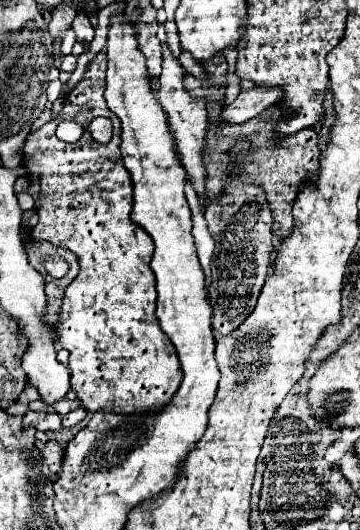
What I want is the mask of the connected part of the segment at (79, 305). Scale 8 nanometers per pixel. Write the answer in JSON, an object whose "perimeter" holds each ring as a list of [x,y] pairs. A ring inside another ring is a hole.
{"perimeter":[[[99,52],[89,64],[85,78],[75,86],[69,96],[65,96],[59,118],[47,122],[43,128],[27,136],[27,142],[23,146],[23,164],[29,172],[29,192],[35,198],[35,210],[39,214],[39,224],[33,228],[33,238],[37,242],[49,240],[55,246],[69,248],[77,254],[81,264],[79,276],[65,290],[63,308],[57,324],[59,344],[69,352],[71,390],[81,400],[81,406],[91,414],[99,410],[115,414],[161,412],[177,392],[183,380],[183,372],[175,348],[171,340],[163,334],[155,316],[157,292],[153,270],[149,266],[153,256],[153,240],[129,218],[133,204],[133,184],[129,172],[125,172],[125,166],[121,162],[119,120],[113,116],[113,112],[109,112],[103,96],[105,68],[107,56]],[[97,116],[105,116],[113,122],[113,138],[107,144],[97,144],[87,132],[89,122]],[[61,120],[73,120],[85,130],[79,142],[67,144],[55,136],[57,124]]]}

